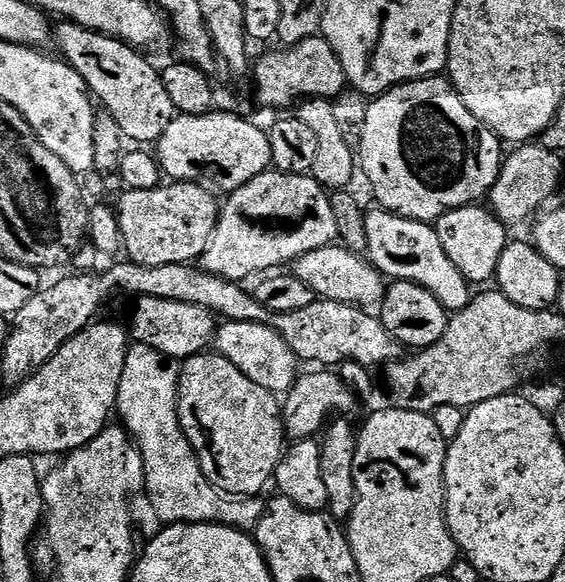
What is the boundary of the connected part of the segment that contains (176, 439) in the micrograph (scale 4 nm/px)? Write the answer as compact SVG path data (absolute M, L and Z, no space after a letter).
M140 343L130 344L127 359L123 363L123 375L119 379L119 395L115 413L118 418L121 416L120 424L129 430L137 450L143 455L144 492L149 493L149 501L153 504L158 519L165 525L186 525L209 521L213 525L230 525L246 531L256 530L259 519L265 514L266 502L260 496L230 499L203 475L191 443L185 432L181 430L181 420L177 410L177 388L180 378L179 365L174 358L164 357L159 351L155 351L155 347L147 347Z

